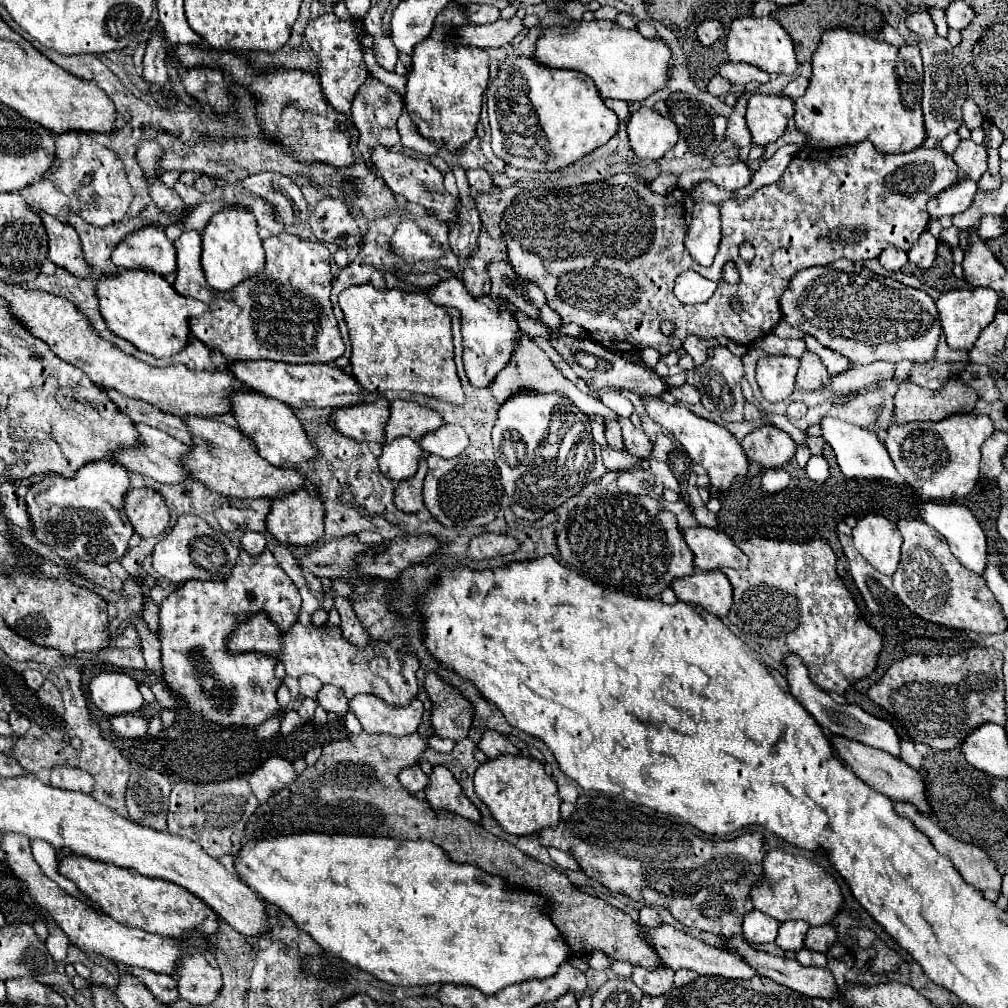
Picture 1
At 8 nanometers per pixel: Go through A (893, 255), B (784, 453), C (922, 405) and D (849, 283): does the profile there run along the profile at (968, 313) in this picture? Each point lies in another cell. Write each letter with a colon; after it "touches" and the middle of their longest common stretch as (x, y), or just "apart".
A: apart
B: apart
C: apart
D: touches (939, 316)

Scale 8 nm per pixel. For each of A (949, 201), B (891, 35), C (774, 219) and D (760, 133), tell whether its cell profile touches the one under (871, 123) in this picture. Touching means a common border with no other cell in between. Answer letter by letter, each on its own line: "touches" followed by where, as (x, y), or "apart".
A: apart
B: touches (892, 43)
C: touches (862, 141)
D: touches (793, 109)

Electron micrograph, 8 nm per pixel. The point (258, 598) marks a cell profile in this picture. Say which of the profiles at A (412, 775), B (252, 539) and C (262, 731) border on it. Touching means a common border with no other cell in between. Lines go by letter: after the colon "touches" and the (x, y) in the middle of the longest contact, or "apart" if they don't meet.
A: apart
B: touches (249, 554)
C: touches (269, 718)

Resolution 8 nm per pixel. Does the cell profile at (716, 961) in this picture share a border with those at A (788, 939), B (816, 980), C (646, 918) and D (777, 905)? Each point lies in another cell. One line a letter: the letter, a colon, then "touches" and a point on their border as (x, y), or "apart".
A: apart
B: touches (744, 958)
C: touches (652, 927)
D: apart

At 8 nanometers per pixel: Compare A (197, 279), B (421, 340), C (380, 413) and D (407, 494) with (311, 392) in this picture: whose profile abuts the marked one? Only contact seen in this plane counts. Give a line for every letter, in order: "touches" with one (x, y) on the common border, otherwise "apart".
A: touches (281, 361)
B: touches (357, 381)
C: touches (350, 406)
D: apart

